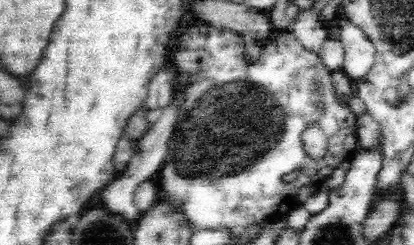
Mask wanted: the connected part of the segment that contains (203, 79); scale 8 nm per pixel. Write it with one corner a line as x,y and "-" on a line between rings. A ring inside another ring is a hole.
199,22
197,25
185,27
182,29
182,38
173,50
173,64
175,69
175,86
176,88
184,88
184,104
177,112
177,126
173,130
173,136
168,142
169,150
165,156
161,170
161,179
157,182
158,186
163,188
165,193
169,193
175,201
175,205
179,205
183,209
183,215
189,220
189,224
193,224
193,228
197,229
218,229
230,228
238,229
245,228
250,225
261,223
265,220
272,220
277,216
282,216
295,209
298,205
297,192
301,186
317,185
323,187
327,176
331,176
331,172
343,162
343,160
350,160
354,157
354,153
359,150
357,142
357,116
351,111
350,107
342,104
336,98
335,87
331,81
331,70
323,64
320,56
315,51
307,51
298,38
293,33
283,32
278,33
273,40
261,44
261,51
259,59
254,63
247,63
245,61
245,44
244,38
239,34
232,32
229,28
217,29
211,25
-
317,104
323,104
325,108
319,110
-
316,122
325,133
328,140
328,147
326,155
320,159
313,159
305,153
303,143
301,143
301,134
309,124
-
299,170
300,174
297,179
286,182
283,181
283,176
289,172

